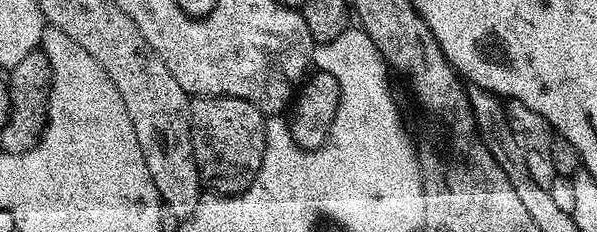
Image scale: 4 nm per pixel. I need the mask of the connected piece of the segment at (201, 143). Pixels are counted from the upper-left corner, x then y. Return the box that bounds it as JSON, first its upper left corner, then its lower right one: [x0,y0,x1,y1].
[191,97,265,195]

